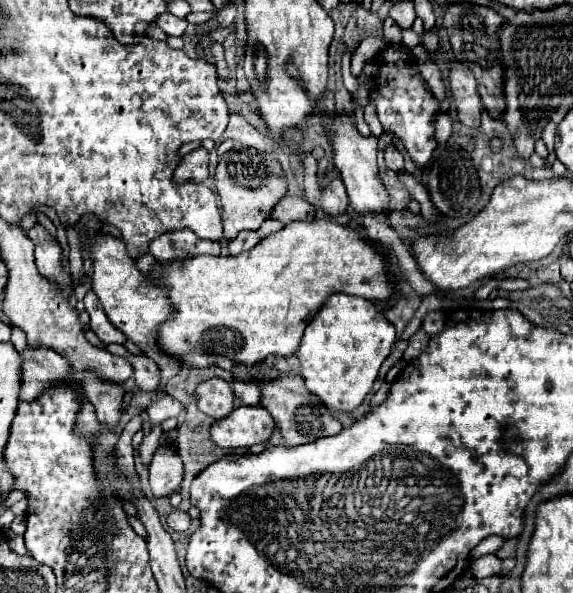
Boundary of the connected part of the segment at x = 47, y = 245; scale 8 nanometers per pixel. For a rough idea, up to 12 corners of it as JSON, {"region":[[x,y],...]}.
{"region":[[40,223],[26,231],[36,245],[36,267],[70,295],[62,247]]}

